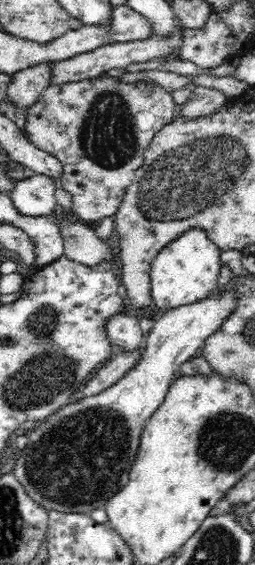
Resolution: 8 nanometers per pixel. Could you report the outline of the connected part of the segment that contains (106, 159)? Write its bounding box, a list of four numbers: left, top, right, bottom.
[23,74,176,225]

